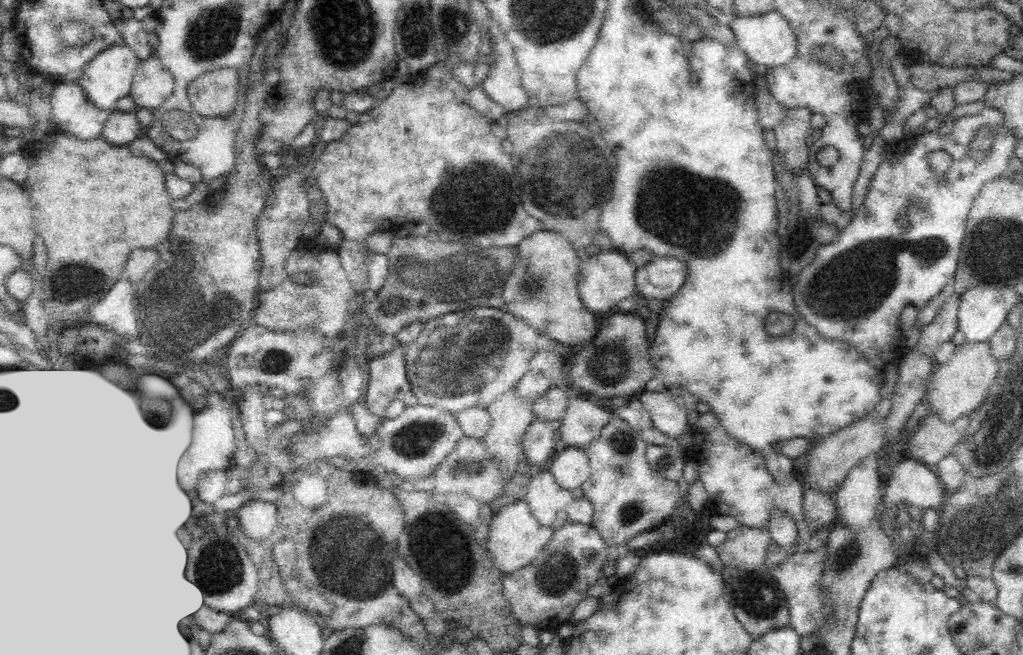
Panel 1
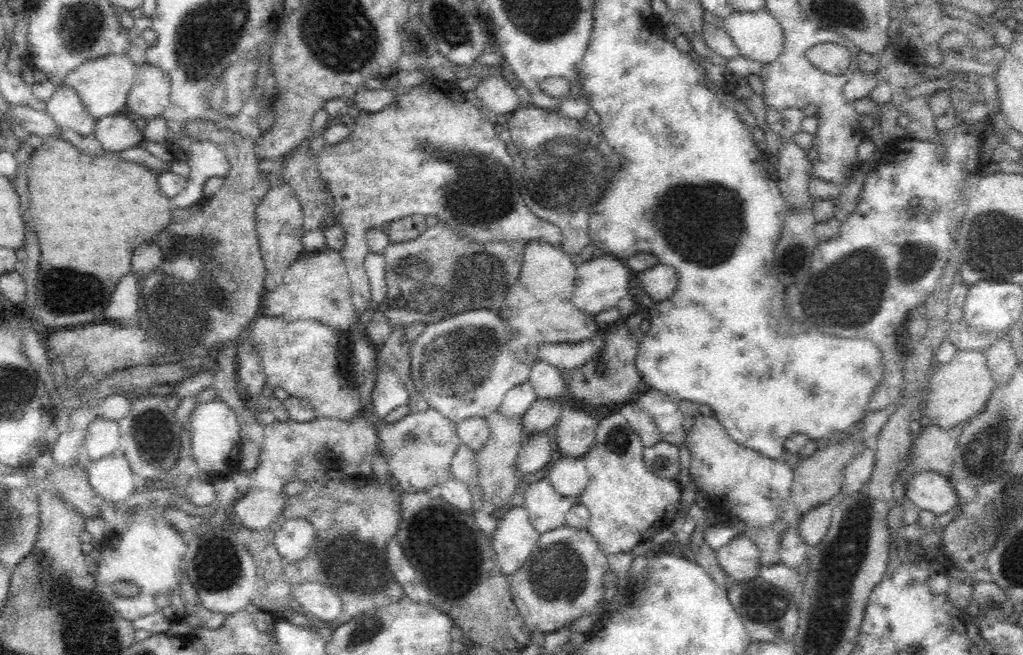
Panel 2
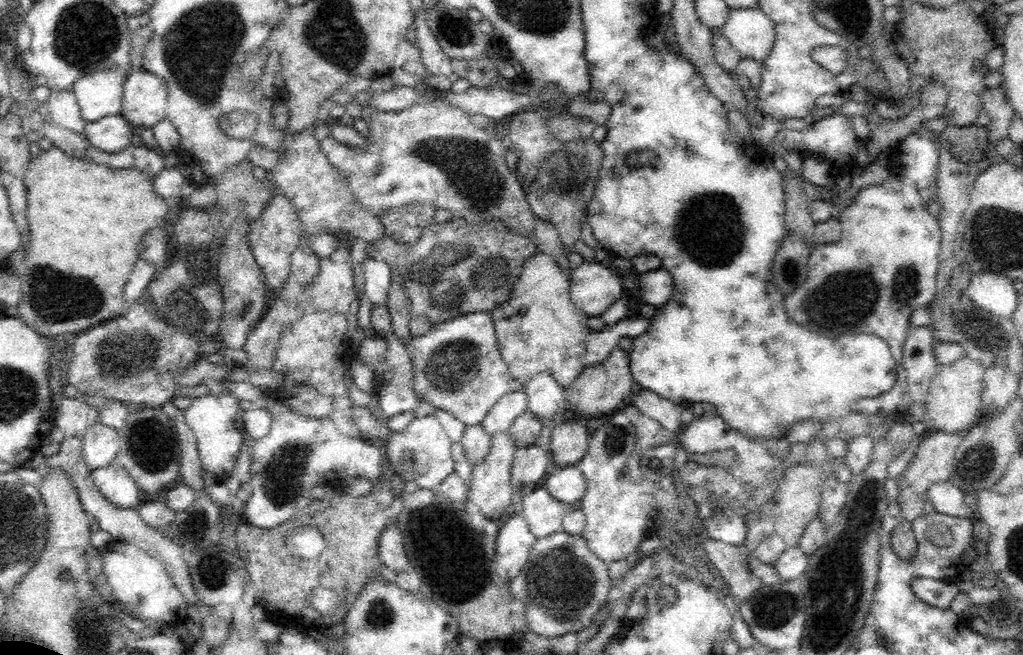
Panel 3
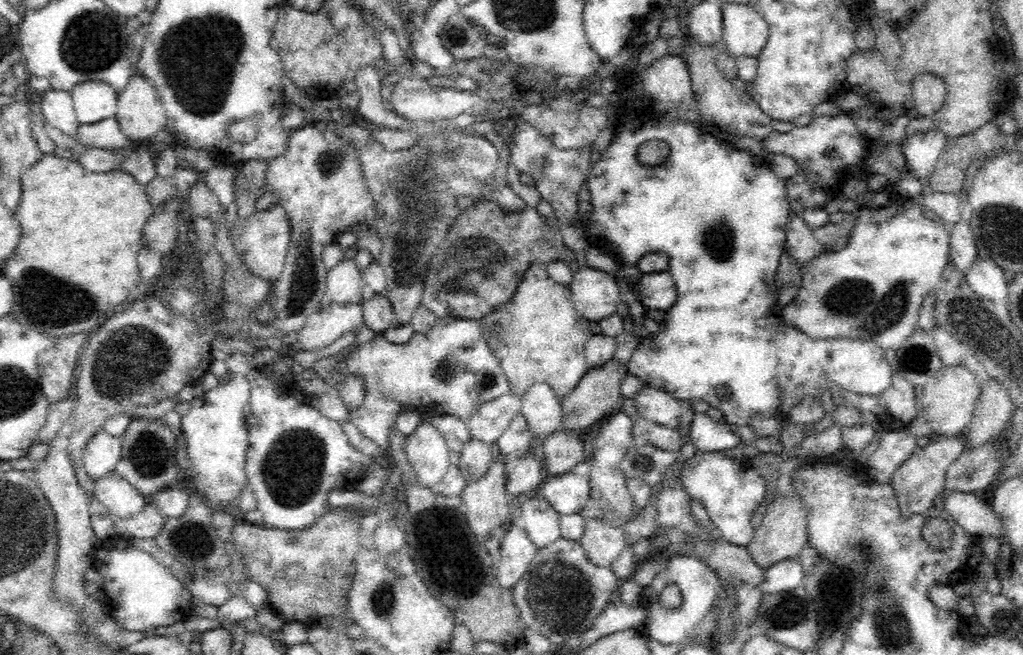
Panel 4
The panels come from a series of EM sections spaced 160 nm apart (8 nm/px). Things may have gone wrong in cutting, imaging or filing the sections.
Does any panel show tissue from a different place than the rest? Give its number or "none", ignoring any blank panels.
none

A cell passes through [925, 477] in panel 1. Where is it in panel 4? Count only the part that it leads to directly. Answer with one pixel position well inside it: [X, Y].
[976, 516]

